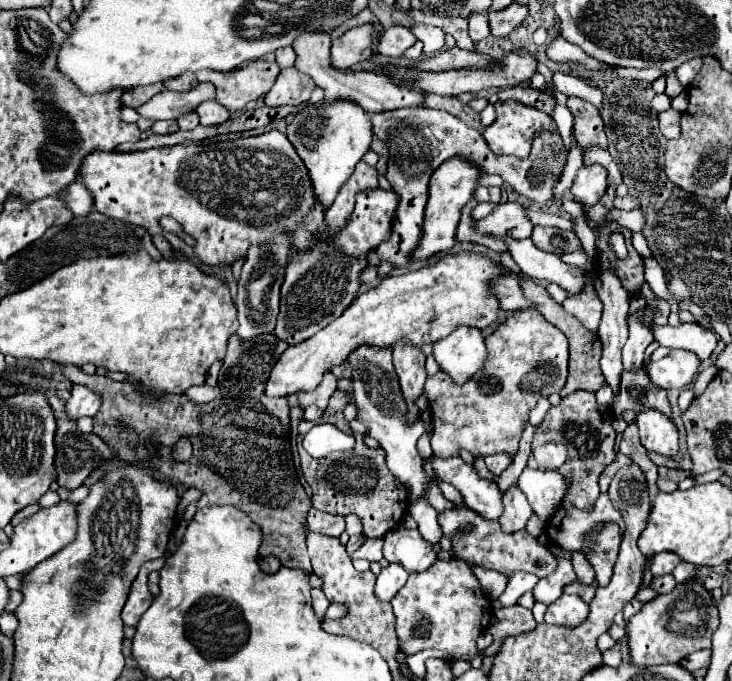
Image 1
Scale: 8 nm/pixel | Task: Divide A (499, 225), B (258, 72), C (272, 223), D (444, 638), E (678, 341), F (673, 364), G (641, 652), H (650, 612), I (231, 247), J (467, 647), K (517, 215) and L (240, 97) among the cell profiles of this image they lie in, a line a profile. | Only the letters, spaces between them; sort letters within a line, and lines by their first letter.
A K
B L
C I
D J
E
F
G H

